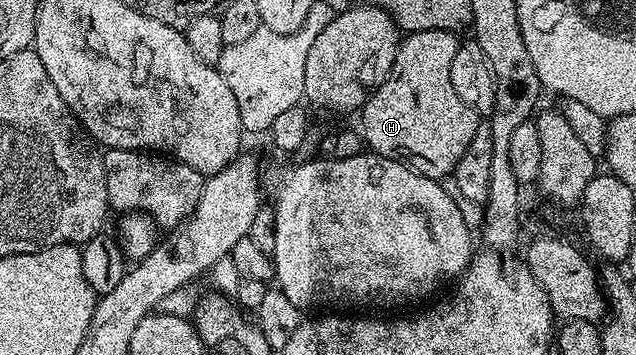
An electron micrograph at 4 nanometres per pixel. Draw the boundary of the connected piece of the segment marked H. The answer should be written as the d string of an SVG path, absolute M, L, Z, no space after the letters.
M447 31L410 33L398 44L393 70L385 82L369 95L359 113L359 129L372 152L392 161L401 161L416 173L428 177L440 179L452 174L455 163L463 159L463 151L467 151L467 143L471 143L479 124L479 114L467 107L467 103L459 99L455 87L451 87L451 62L455 59L458 44L458 34Z

